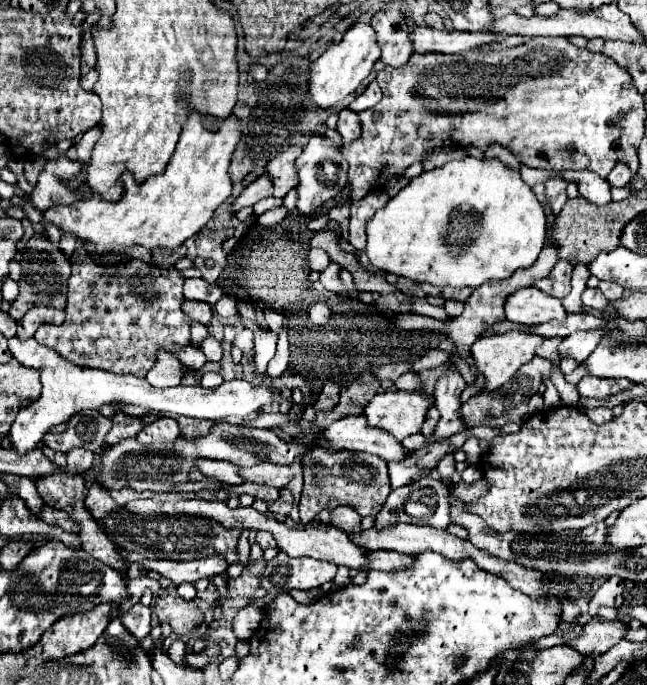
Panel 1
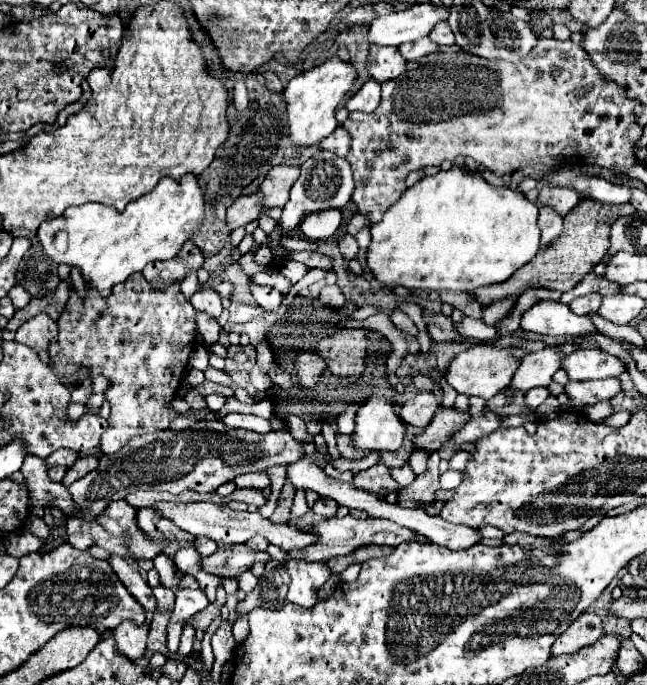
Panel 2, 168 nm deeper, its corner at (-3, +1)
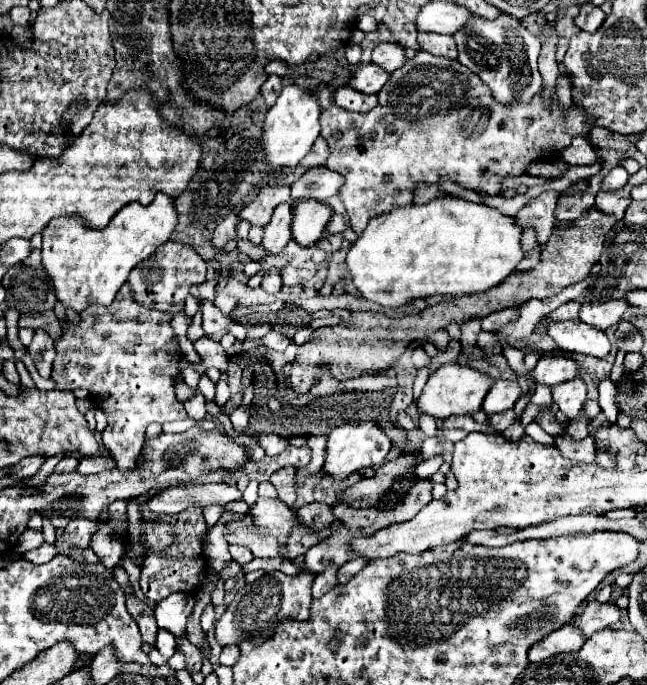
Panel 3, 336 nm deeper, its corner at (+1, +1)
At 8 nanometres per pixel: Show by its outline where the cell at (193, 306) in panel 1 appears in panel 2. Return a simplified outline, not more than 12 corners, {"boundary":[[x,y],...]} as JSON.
{"boundary":[[196,313],[198,333],[206,343],[216,343],[220,325],[204,313]]}

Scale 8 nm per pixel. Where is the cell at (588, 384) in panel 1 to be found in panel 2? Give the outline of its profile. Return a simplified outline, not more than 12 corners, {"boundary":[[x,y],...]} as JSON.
{"boundary":[[611,377],[568,381],[564,391],[572,407],[596,405],[622,389]]}

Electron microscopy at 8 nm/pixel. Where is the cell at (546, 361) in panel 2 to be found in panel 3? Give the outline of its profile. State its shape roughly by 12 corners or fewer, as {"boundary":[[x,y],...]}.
{"boundary":[[494,381],[482,411],[490,417],[512,409],[520,397],[516,381]]}

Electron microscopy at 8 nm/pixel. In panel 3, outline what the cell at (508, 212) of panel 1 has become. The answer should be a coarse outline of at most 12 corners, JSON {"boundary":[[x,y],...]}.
{"boundary":[[456,197],[370,219],[346,265],[398,309],[476,295],[524,257],[522,229]]}

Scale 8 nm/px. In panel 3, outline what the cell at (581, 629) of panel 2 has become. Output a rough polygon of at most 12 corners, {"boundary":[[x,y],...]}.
{"boundary":[[564,625],[528,651],[538,663],[558,653],[578,651],[582,633]]}

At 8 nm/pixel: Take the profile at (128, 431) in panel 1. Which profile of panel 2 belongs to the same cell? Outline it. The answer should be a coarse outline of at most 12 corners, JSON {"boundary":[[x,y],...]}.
{"boundary":[[180,283],[76,289],[56,375],[112,381],[106,455],[168,429],[194,349]]}

